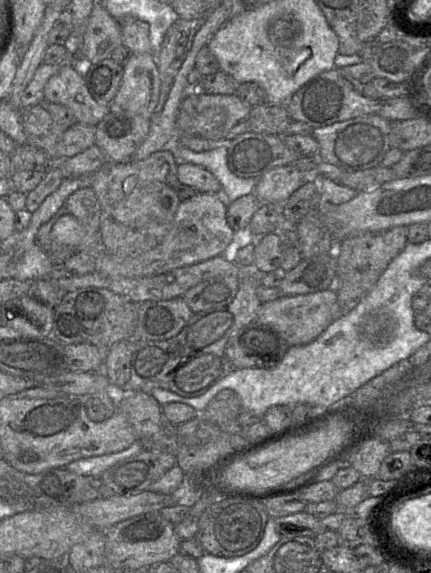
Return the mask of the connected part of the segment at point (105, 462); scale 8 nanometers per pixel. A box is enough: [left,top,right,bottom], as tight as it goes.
[63,440,144,477]

